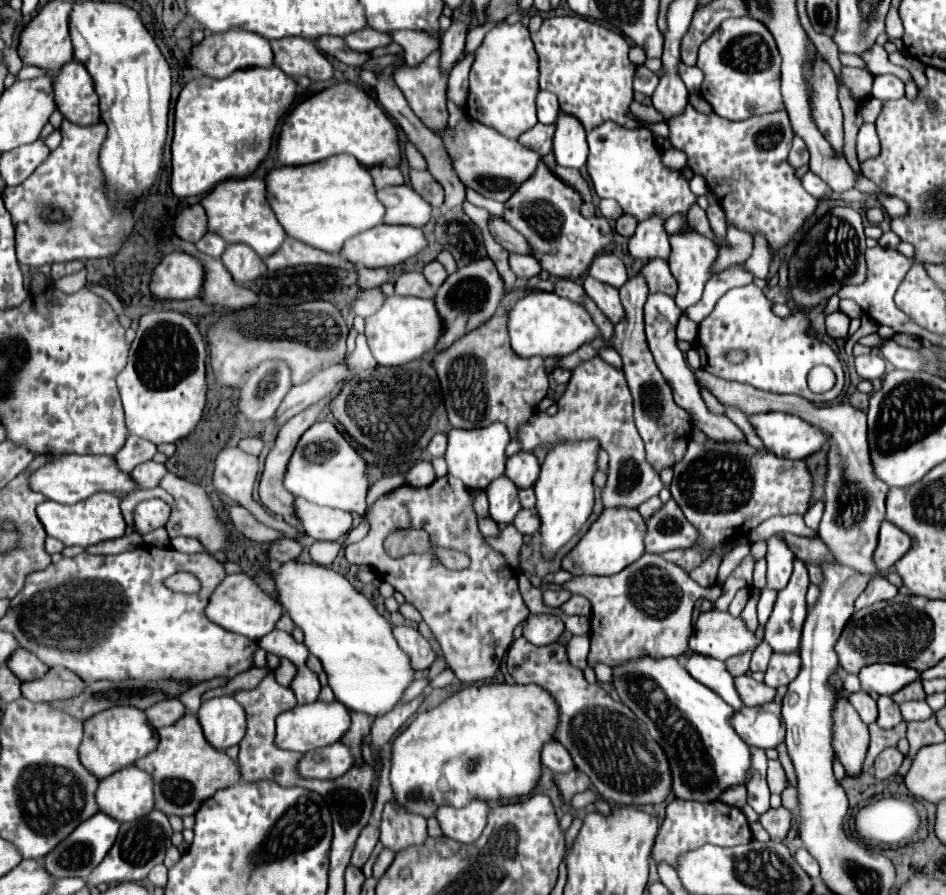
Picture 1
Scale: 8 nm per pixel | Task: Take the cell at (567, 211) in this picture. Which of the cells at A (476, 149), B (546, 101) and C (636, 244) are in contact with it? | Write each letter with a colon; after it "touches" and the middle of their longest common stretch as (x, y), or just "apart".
A: touches (523, 183)
B: apart
C: apart

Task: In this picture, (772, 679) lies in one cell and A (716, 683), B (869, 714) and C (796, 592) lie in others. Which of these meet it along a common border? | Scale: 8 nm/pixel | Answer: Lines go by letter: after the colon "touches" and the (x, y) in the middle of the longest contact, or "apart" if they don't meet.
A: apart
B: apart
C: touches (785, 652)

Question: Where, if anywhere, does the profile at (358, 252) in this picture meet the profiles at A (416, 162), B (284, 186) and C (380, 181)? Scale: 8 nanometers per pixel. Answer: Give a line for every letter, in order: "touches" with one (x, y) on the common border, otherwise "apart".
A: apart
B: touches (357, 235)
C: apart

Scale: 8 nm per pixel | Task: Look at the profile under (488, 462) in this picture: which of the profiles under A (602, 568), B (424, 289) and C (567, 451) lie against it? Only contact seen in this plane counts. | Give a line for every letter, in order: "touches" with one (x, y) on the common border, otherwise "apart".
A: apart
B: apart
C: apart

